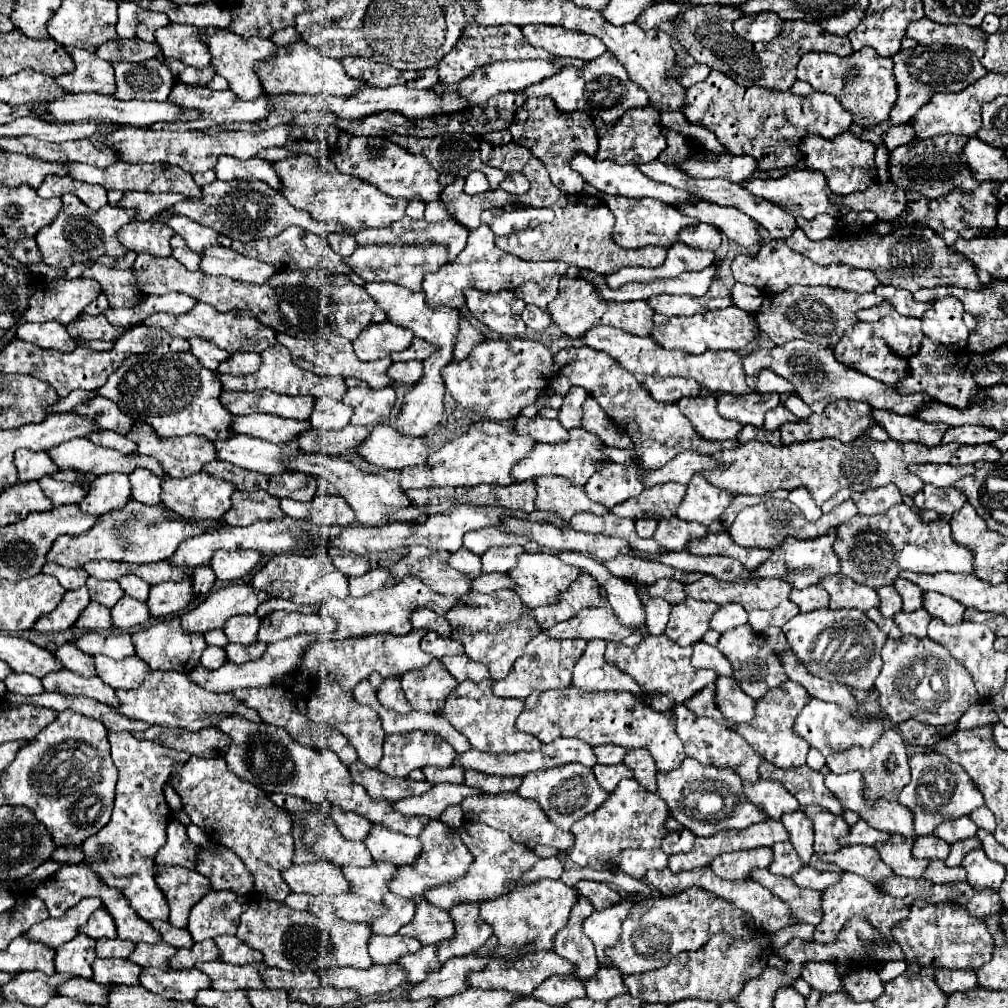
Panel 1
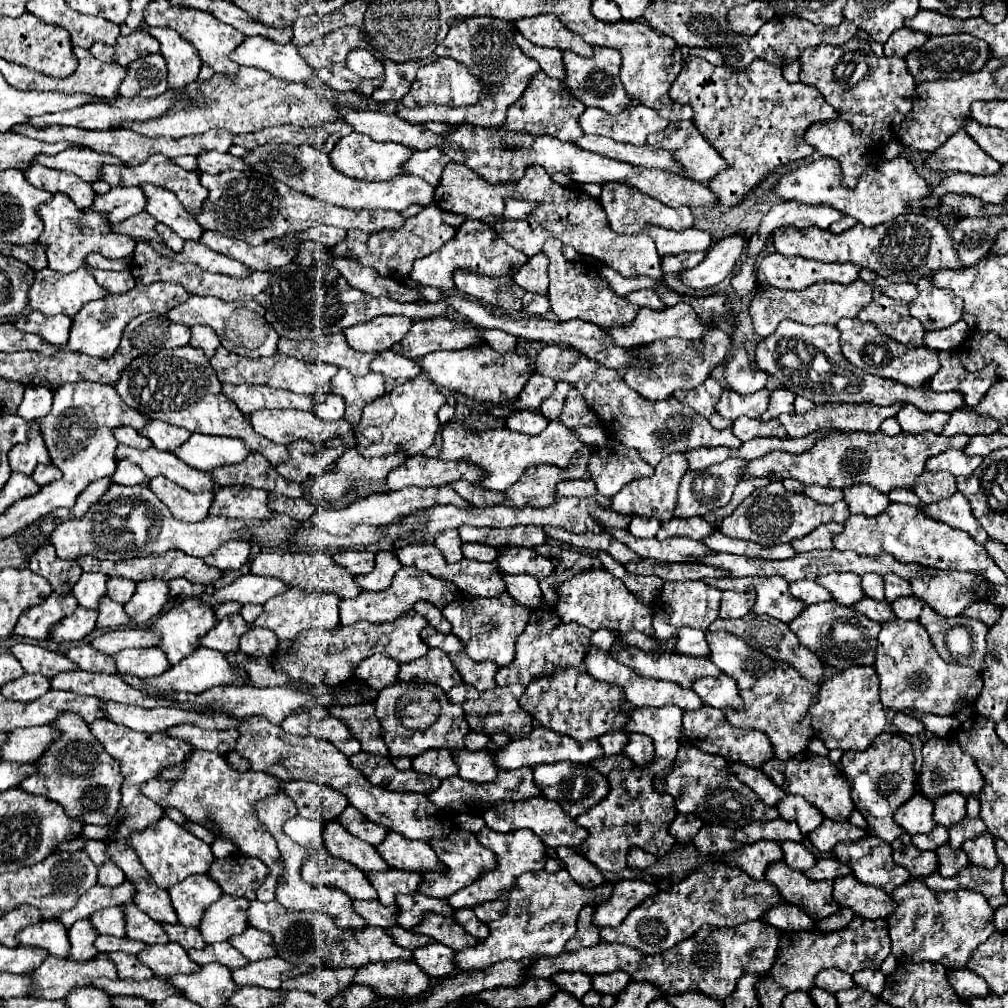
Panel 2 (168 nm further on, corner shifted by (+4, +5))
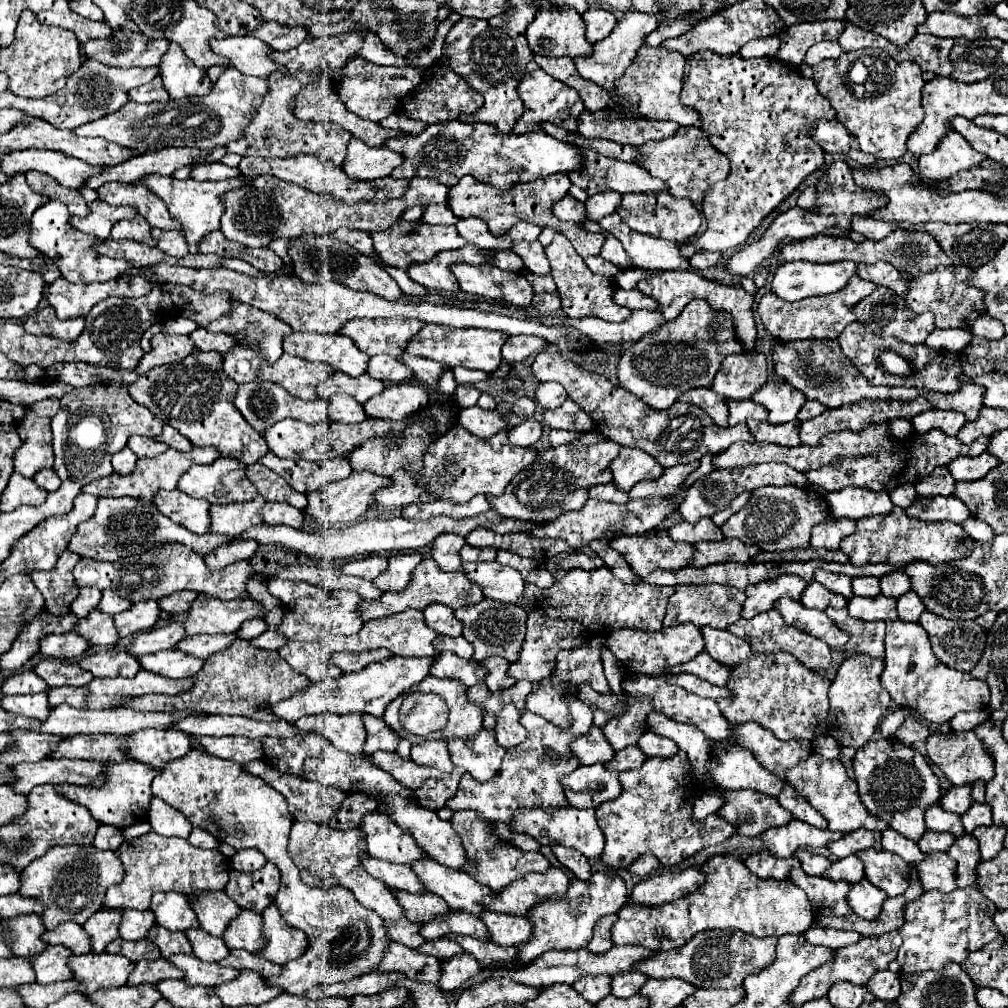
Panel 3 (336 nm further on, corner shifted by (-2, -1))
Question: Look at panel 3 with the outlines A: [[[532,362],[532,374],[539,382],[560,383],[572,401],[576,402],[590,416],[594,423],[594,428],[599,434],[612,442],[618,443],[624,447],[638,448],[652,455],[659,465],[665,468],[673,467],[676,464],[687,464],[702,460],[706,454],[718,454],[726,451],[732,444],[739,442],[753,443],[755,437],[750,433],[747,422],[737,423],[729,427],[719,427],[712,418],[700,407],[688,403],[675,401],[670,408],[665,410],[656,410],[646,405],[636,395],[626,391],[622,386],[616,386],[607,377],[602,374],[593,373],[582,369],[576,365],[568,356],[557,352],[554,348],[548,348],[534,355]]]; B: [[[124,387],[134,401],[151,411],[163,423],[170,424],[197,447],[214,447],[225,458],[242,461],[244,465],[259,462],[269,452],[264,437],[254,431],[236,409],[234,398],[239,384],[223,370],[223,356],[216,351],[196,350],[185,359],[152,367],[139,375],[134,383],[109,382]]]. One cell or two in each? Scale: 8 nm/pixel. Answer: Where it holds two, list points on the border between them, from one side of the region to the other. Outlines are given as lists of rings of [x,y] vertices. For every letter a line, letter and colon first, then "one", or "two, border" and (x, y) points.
A: one
B: one

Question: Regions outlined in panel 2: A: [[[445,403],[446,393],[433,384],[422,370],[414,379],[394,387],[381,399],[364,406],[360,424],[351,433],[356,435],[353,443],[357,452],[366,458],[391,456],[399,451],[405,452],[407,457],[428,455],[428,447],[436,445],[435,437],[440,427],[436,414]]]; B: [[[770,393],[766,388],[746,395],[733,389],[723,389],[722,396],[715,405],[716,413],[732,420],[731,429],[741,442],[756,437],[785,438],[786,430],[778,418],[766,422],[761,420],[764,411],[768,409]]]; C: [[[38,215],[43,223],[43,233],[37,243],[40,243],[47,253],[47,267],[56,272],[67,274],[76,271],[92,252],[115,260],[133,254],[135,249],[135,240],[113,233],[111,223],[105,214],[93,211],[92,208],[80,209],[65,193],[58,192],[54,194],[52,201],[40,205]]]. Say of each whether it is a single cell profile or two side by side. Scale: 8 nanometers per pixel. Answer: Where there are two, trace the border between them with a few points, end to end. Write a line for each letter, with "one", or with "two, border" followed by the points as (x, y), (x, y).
A: one
B: two, border (760, 419), (742, 415), (733, 422)
C: one

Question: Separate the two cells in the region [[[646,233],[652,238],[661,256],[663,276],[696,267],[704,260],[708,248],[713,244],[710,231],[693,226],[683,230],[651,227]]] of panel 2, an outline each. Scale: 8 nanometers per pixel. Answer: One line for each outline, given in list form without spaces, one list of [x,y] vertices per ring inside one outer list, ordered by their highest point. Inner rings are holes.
[[[693,226],[683,230],[651,227],[647,229],[646,233],[652,238],[660,256],[676,256],[682,252],[706,253],[713,244],[710,231],[697,229]]]
[[[682,252],[676,256],[661,256],[661,270],[663,276],[669,273],[681,273],[685,269],[692,269],[704,260],[705,252]]]

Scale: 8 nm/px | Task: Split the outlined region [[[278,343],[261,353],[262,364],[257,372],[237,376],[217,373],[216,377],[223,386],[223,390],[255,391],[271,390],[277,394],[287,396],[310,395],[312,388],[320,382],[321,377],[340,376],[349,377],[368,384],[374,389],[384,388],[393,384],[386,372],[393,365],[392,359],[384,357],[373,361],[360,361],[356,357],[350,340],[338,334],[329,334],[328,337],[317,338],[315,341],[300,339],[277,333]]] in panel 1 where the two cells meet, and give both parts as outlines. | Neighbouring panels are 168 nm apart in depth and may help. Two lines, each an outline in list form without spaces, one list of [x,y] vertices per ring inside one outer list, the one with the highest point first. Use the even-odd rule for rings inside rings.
[[[277,333],[277,339],[278,343],[288,349],[296,366],[319,377],[340,376],[344,379],[354,377],[374,389],[384,388],[393,384],[393,379],[390,379],[386,374],[388,368],[393,365],[392,359],[384,357],[379,360],[360,361],[356,357],[351,341],[338,334],[329,334],[328,337],[317,338],[313,341]]]
[[[276,343],[275,346],[264,350],[261,353],[262,364],[257,372],[251,374],[245,374],[244,376],[237,376],[232,374],[220,374],[217,373],[216,377],[223,386],[223,390],[235,390],[235,391],[255,391],[255,390],[271,390],[277,394],[285,394],[287,396],[301,396],[310,395],[312,388],[320,382],[320,378],[312,372],[304,371],[294,364],[292,357],[288,349],[282,344]]]

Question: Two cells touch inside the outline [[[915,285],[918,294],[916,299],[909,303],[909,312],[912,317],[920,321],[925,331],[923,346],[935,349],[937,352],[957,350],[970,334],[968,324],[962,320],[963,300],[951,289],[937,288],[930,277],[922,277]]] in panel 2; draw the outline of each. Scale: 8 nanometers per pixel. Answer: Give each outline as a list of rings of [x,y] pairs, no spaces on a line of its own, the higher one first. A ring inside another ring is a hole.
[[[922,277],[915,285],[918,289],[918,294],[916,299],[909,303],[909,312],[912,317],[920,321],[925,332],[941,331],[962,320],[963,300],[951,291],[951,289],[937,288],[931,282],[930,277]]]
[[[964,320],[957,321],[951,327],[941,331],[925,332],[923,346],[939,351],[957,350],[963,341],[969,336],[969,327]]]

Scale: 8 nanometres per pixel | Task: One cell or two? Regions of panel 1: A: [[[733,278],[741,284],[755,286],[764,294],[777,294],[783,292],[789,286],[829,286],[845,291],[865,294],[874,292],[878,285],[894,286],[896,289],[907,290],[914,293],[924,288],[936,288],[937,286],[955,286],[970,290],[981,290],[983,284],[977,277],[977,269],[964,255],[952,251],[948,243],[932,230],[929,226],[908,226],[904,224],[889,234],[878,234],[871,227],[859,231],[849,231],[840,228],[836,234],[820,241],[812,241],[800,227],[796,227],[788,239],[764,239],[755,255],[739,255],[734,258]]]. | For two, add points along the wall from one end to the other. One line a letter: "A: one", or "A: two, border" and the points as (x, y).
A: two, border (785, 240), (789, 247), (816, 263), (827, 265), (842, 262), (868, 269), (880, 283)

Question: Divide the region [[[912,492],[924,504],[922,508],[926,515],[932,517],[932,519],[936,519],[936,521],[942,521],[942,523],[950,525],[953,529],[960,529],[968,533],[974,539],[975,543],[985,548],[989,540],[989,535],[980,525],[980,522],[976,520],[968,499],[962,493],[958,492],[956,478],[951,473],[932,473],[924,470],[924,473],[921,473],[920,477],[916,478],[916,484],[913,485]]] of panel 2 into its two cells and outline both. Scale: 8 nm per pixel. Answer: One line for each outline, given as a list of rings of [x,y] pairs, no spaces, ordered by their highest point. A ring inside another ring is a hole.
[[[925,471],[916,478],[912,492],[919,498],[924,505],[949,499],[958,492],[956,478],[948,472],[929,472]]]
[[[957,492],[949,499],[931,503],[931,505],[923,505],[923,510],[926,515],[942,521],[953,529],[960,529],[968,533],[975,543],[985,548],[988,543],[989,535],[985,532],[980,522],[976,520],[974,513],[972,513],[971,505],[968,499]]]

